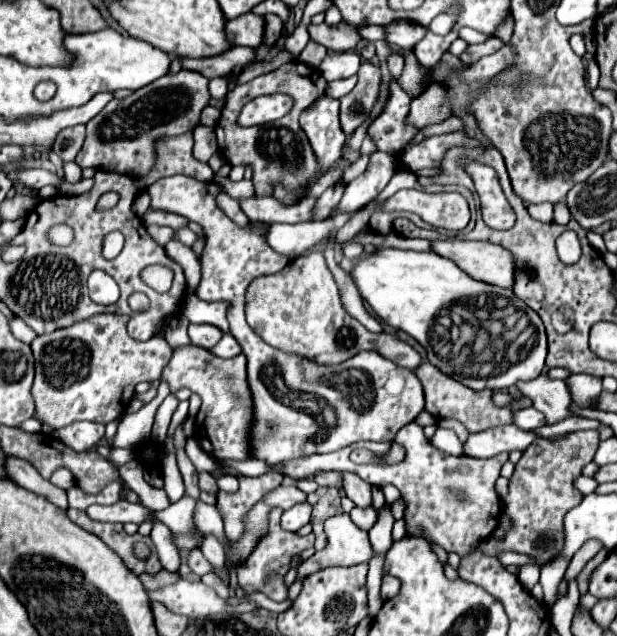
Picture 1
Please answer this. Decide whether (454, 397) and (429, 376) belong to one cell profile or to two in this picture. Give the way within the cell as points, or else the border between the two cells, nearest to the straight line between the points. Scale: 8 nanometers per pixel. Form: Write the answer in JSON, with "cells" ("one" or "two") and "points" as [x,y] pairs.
{"cells":"one","points":[[444,383]]}

